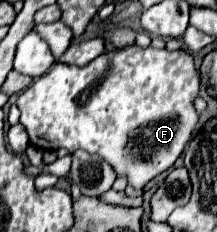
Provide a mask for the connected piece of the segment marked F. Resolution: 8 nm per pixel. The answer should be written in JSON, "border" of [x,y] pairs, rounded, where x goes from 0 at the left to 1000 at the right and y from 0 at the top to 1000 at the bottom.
{"border":[[[613,190],[512,224],[475,224],[401,284],[253,267],[217,319],[161,336],[143,371],[88,405],[78,457],[97,474],[88,526],[115,543],[134,612],[152,629],[189,647],[309,638],[318,655],[382,638],[410,664],[484,681],[530,733],[539,767],[585,767],[585,802],[650,819],[724,750],[788,724],[806,690],[834,672],[853,621],[871,612],[917,526],[917,491],[899,474],[908,414],[917,310],[871,216],[724,216],[696,198],[650,207]]]}

